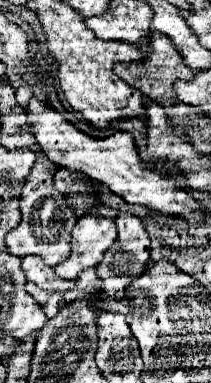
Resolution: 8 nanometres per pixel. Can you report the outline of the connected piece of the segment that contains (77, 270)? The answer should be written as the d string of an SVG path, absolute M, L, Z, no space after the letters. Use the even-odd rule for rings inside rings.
M87 214L78 219L73 228L73 252L54 269L58 276L74 280L87 266L97 266L103 254L117 238L113 220L97 214Z

